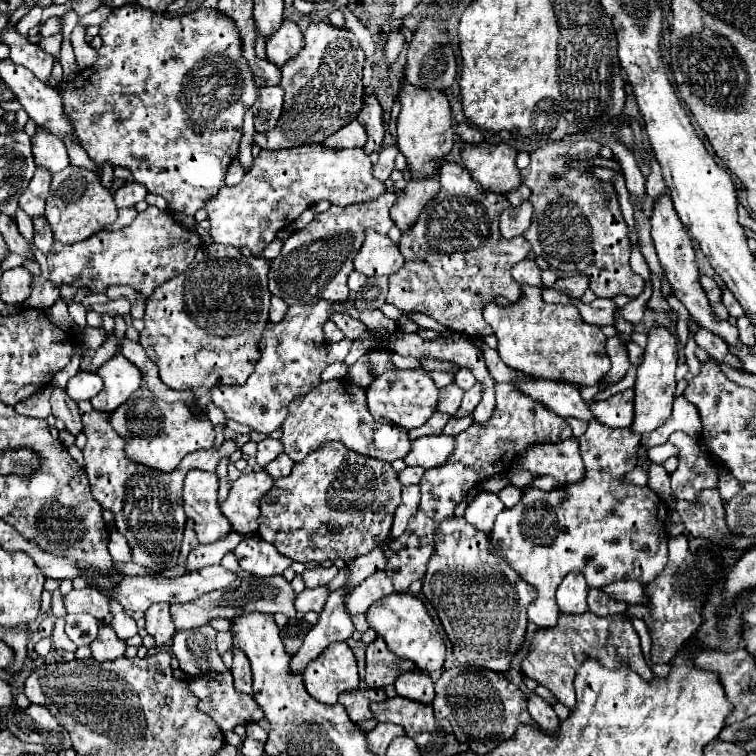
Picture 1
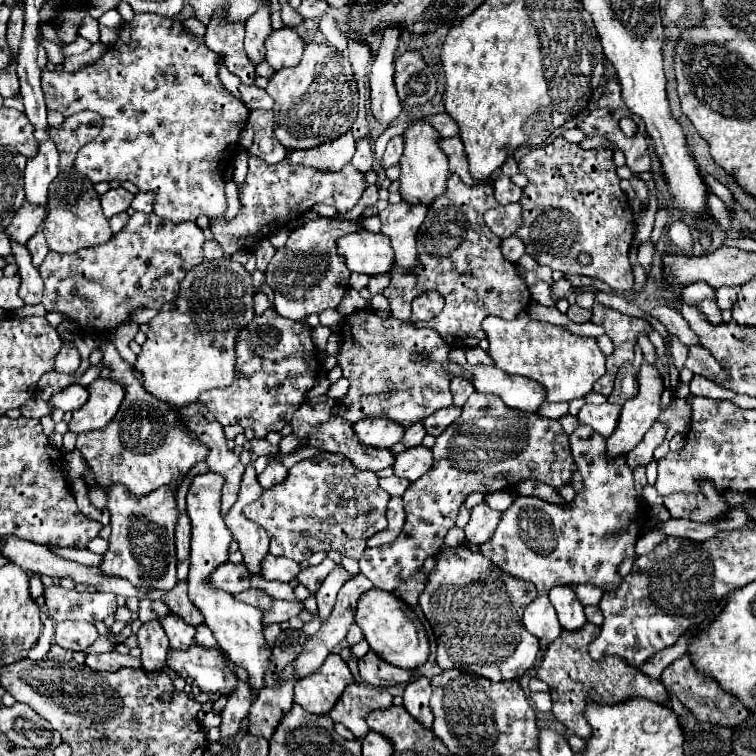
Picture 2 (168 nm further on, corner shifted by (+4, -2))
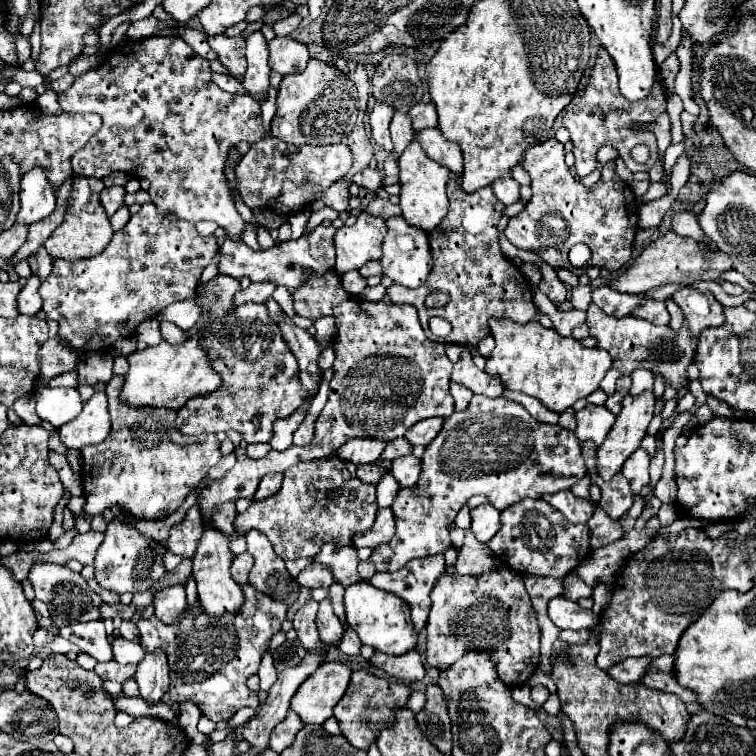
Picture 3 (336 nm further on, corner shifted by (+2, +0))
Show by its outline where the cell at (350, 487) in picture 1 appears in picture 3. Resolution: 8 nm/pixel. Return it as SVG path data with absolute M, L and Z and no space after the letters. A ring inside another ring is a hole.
M323 457L308 463L296 463L284 473L282 489L262 501L252 501L244 513L236 515L234 531L246 535L256 529L274 545L276 555L284 559L314 557L322 543L334 541L348 545L352 535L372 527L376 519L376 487L352 477L337 457Z

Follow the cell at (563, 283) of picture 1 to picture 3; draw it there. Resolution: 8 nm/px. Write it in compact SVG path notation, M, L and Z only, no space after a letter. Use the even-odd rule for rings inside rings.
M540 263L540 269L542 269L544 277L542 277L542 281L540 281L538 289L540 289L542 293L546 293L554 305L564 303L564 301L566 301L566 293L568 293L568 291L566 291L566 285L558 279L558 275L556 275L554 267L550 267L550 265L546 265L546 263Z

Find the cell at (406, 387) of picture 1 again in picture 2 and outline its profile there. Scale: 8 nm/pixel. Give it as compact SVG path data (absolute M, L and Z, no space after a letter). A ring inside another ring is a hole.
M360 419L354 423L354 431L364 445L374 447L392 447L398 443L404 435L404 427L398 427L398 423L390 423L390 419Z

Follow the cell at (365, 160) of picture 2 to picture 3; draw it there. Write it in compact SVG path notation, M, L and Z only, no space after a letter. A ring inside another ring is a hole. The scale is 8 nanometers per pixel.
M364 169L364 171L360 171L360 173L356 173L354 175L354 183L358 183L360 187L364 187L366 191L370 191L370 193L374 193L376 195L376 191L380 189L380 187L384 187L382 185L382 175L376 171L376 169Z

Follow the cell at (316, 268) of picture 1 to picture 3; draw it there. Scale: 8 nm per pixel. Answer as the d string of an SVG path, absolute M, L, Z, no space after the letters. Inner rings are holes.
M318 225L310 235L302 235L300 239L290 239L284 241L272 249L266 251L254 251L246 243L234 243L230 239L224 241L220 247L220 263L218 263L218 273L224 273L234 279L248 277L250 281L272 281L276 285L288 287L290 293L294 293L312 271L326 273L334 269L334 247L332 247L332 237L336 229L334 227L322 227Z

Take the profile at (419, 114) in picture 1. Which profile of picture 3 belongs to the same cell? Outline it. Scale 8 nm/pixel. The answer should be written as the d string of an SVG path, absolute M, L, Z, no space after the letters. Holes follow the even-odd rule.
M416 139L398 157L398 167L400 167L400 185L402 185L402 191L400 191L402 217L412 227L420 227L426 233L434 231L448 213L446 183L448 183L448 177L450 177L450 169L446 169L440 163L428 159L428 155L422 151L422 147Z

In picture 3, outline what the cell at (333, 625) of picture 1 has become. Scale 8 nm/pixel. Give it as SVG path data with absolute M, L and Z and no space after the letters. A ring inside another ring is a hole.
M288 711L286 719L282 723L278 723L272 731L270 737L270 749L276 753L282 753L284 749L288 749L288 745L292 745L296 733L304 727L304 723L300 721L300 717L296 717L296 713Z

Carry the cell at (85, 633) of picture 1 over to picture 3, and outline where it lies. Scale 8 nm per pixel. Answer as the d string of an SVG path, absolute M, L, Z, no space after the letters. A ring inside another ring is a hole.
M86 621L86 623L76 623L60 629L60 635L74 645L80 647L82 653L94 657L100 663L112 661L112 645L108 643L108 635L104 629L102 621Z

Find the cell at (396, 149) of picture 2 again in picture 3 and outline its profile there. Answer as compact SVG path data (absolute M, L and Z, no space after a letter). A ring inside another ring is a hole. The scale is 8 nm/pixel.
M396 111L390 123L390 133L392 133L392 143L394 143L394 157L398 157L406 145L414 139L414 129L412 129L412 119L404 111Z

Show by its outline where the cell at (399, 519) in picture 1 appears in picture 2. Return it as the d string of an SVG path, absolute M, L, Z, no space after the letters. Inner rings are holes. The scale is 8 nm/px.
M392 497L390 499L386 517L388 517L388 527L384 531L380 531L378 535L370 537L368 547L380 547L384 543L392 543L402 533L402 527L404 527L404 521L406 521L406 513L404 513L404 507L402 507L402 497Z

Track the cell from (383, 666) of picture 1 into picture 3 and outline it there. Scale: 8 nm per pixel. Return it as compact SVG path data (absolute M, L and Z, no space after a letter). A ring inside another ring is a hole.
M412 649L412 653L404 653L400 657L392 657L392 655L376 651L370 657L370 663L374 667L386 671L388 675L404 681L404 683L412 683L412 681L422 681L424 679L424 665L422 665L422 659L420 659L416 649Z

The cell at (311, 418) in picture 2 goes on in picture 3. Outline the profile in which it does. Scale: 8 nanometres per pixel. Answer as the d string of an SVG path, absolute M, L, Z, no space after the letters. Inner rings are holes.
M372 463L372 465L360 465L358 471L356 471L356 475L358 475L360 481L364 481L364 483L368 483L368 485L378 485L378 483L380 483L380 477L384 475L382 471L384 471L384 469L382 469L380 465Z

